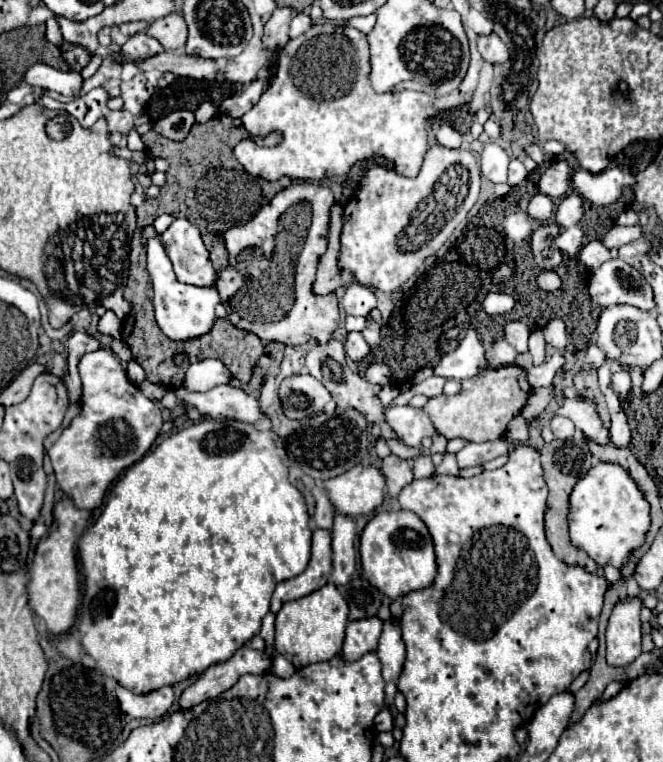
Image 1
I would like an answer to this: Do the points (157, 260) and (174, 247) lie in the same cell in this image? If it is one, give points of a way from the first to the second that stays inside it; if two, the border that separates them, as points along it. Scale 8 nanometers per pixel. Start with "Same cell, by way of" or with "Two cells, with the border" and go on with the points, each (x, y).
Two cells, with the border (160, 236), (165, 253), (167, 253), (173, 264), (177, 281), (199, 287), (216, 287)

